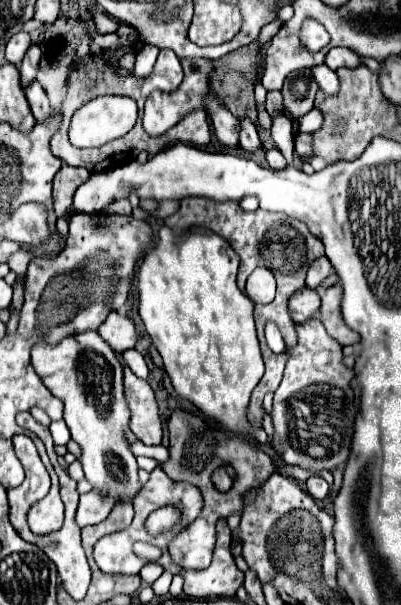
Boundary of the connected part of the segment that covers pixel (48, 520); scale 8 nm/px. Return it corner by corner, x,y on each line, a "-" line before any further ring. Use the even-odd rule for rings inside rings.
33,434
33,441
37,441
37,450
41,451
41,460
48,470
52,484
48,494
29,510
27,522
34,534
48,534
62,527
64,504
60,497
58,476
50,462
46,448
35,434

